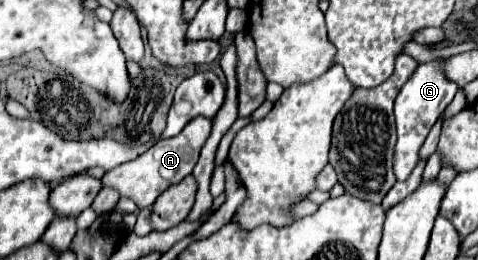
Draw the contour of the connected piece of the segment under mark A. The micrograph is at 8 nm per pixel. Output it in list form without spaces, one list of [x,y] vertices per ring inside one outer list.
[[[197,116],[191,122],[187,122],[187,126],[177,136],[163,138],[155,146],[151,146],[145,154],[141,154],[139,158],[119,164],[117,168],[105,172],[105,176],[101,178],[101,184],[105,188],[117,190],[119,196],[131,198],[141,210],[149,208],[163,190],[167,190],[171,184],[181,182],[187,174],[191,174],[209,134],[211,134],[211,118]]]

